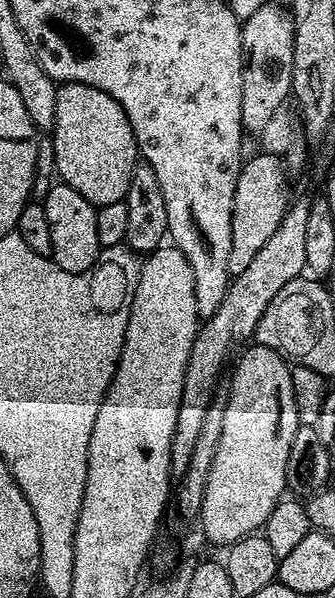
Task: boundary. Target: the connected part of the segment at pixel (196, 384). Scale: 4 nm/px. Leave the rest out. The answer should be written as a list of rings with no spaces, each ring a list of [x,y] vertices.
[[[294,198],[289,204],[283,221],[275,233],[263,244],[263,249],[255,253],[251,265],[243,269],[243,273],[232,276],[227,297],[223,297],[223,305],[215,309],[209,319],[200,324],[197,336],[191,345],[191,357],[187,361],[187,369],[183,377],[183,393],[179,413],[175,421],[175,433],[171,441],[171,461],[169,470],[180,477],[187,473],[187,465],[191,461],[191,453],[195,453],[195,441],[199,441],[199,429],[203,429],[203,421],[207,417],[207,409],[213,400],[217,384],[222,382],[221,370],[229,359],[236,343],[244,344],[257,334],[259,317],[263,317],[267,305],[275,298],[275,293],[287,285],[287,281],[298,278],[306,270],[305,251],[307,242],[307,213],[310,200]]]

